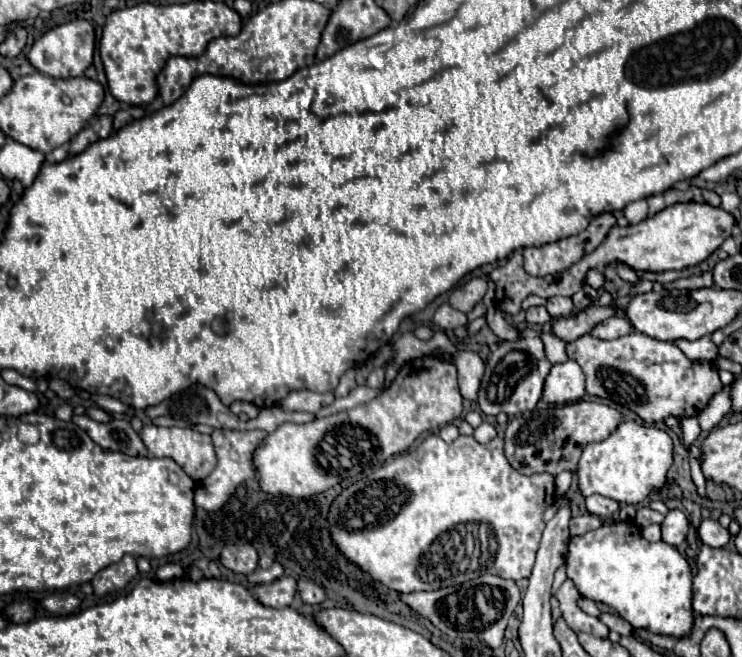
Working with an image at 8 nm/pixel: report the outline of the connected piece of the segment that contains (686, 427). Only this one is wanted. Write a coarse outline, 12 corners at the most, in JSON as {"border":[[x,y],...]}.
{"border":[[696,417],[682,419],[684,447],[689,449],[698,439],[700,429]]}

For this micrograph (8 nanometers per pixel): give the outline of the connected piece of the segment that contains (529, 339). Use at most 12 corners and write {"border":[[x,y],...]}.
{"border":[[532,329],[486,361],[486,415],[532,411],[550,371]]}

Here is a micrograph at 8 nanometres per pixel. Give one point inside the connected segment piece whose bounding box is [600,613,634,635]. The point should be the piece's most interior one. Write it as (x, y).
(614, 622)

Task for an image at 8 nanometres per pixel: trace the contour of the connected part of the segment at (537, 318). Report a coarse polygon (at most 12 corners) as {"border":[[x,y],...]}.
{"border":[[530,307],[526,321],[530,325],[550,323],[546,307]]}

